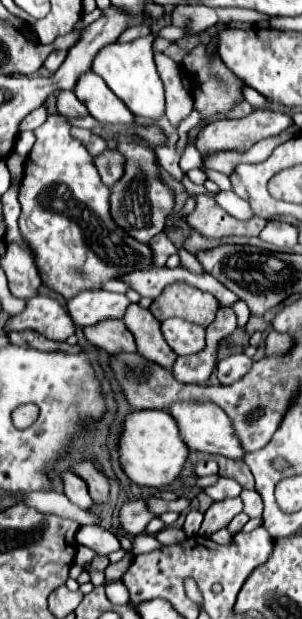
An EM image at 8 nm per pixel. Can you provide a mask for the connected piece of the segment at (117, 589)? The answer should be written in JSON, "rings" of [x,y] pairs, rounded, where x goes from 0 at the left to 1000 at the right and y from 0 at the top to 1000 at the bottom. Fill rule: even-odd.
{"rings":[[[358,939],[344,948],[351,948],[351,961],[371,974],[424,974],[424,955],[404,939]]]}

